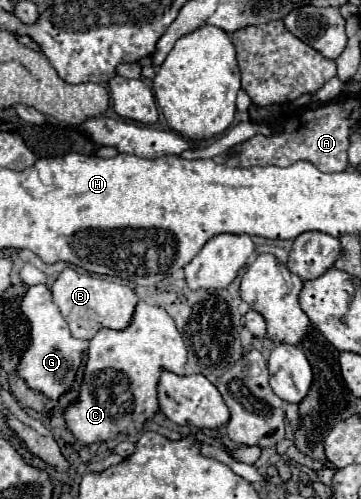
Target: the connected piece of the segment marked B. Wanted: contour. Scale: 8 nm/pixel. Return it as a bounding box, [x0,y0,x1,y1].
[51,267,139,339]

